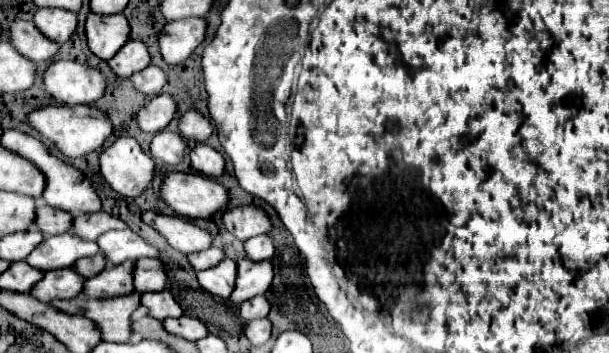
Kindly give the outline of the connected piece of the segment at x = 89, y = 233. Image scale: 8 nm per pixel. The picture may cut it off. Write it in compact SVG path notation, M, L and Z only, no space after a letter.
M100 210L92 214L76 214L72 220L72 228L68 232L80 236L82 240L96 240L100 234L108 230L122 230L122 228L126 228L126 224L120 218Z

